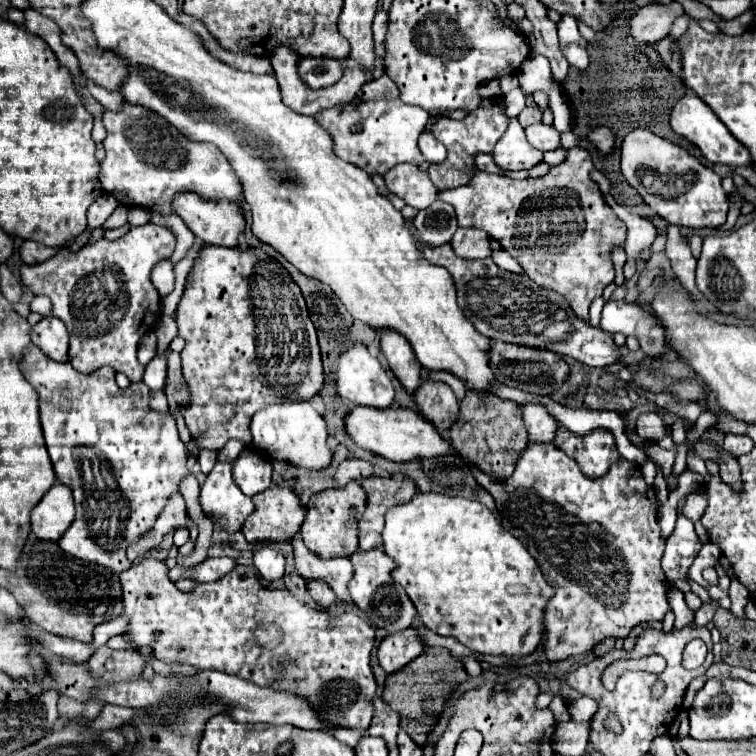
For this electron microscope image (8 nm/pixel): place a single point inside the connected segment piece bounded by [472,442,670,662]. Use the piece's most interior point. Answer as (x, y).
(597, 541)

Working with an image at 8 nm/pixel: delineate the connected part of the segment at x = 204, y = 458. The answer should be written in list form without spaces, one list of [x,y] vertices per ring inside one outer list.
[[[201,450],[198,455],[198,461],[201,471],[205,474],[209,474],[218,461],[218,451]]]

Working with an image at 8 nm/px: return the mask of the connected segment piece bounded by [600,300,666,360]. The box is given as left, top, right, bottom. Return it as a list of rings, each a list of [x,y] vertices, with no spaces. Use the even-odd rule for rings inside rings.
[[[606,302],[600,318],[600,328],[610,334],[620,332],[626,336],[636,336],[640,340],[642,352],[654,360],[662,356],[666,346],[666,334],[658,318],[642,310],[636,302]]]

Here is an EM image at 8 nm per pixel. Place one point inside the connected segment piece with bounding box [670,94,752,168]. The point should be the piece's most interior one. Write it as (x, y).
(692, 119)

